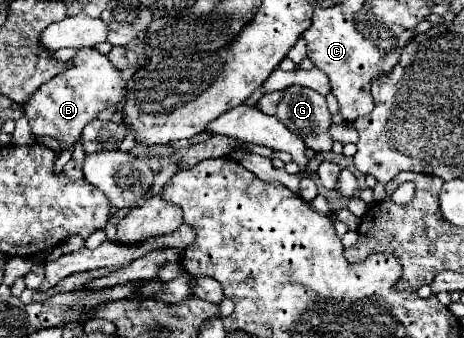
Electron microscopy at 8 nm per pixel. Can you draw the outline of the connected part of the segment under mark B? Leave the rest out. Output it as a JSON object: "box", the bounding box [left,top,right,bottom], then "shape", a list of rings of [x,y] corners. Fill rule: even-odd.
{"box":[23,47,125,151],"shape":[[[83,47],[69,61],[67,69],[47,83],[43,83],[27,103],[23,103],[23,113],[29,119],[29,127],[35,139],[51,137],[59,141],[61,151],[71,149],[83,131],[83,127],[95,119],[109,105],[119,105],[125,97],[125,83],[111,61],[97,49]]]}

